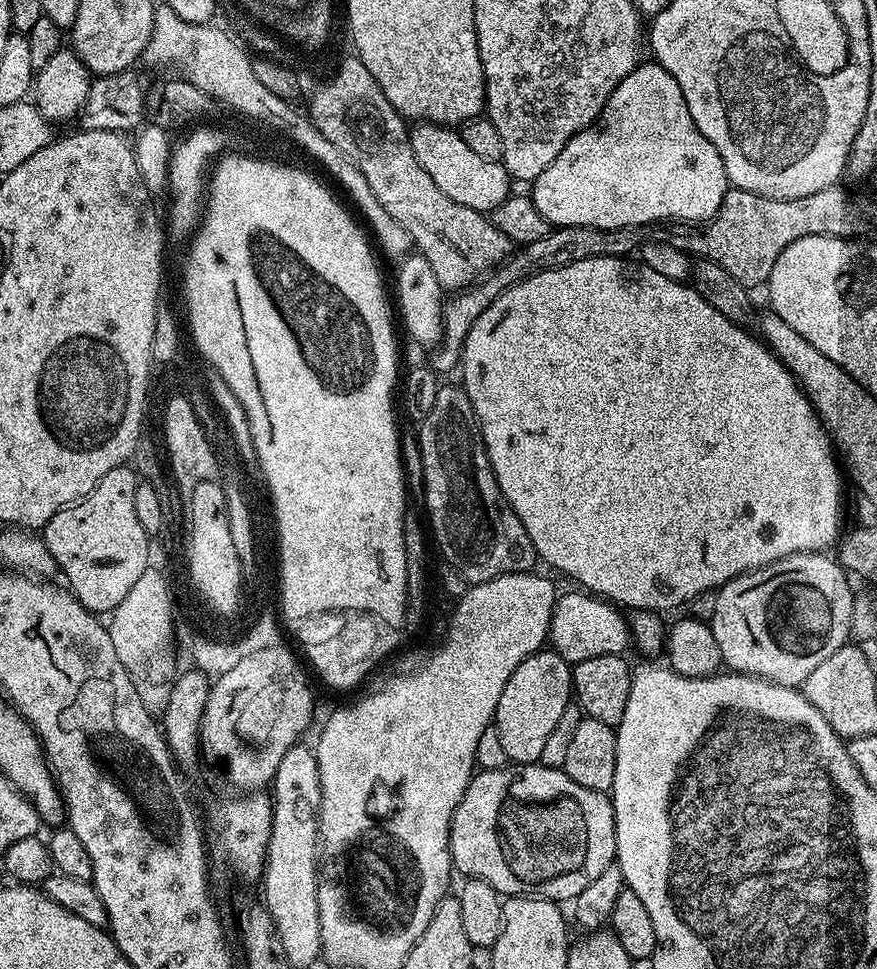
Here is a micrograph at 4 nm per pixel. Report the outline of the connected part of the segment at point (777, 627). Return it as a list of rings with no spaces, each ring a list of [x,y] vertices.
[[[799,552],[726,582],[716,592],[716,605],[710,621],[724,664],[741,676],[757,676],[787,688],[799,689],[806,678],[810,678],[810,673],[830,658],[830,654],[849,643],[854,591],[848,580],[849,573],[831,555]]]

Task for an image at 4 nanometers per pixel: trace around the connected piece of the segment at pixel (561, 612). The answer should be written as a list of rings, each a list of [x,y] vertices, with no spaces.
[[[584,590],[575,591],[565,596],[563,593],[556,601],[548,631],[551,651],[565,658],[571,657],[572,648],[580,658],[627,653],[627,648],[630,648],[630,629],[625,613],[603,598]]]

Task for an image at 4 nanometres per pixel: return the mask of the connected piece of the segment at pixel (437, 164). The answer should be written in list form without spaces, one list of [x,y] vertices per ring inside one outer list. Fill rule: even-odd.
[[[420,122],[411,129],[410,139],[418,166],[422,166],[422,170],[434,178],[434,186],[438,186],[446,198],[454,198],[454,202],[485,214],[491,214],[508,199],[510,177],[503,163],[474,154],[460,137],[459,131],[431,122]]]

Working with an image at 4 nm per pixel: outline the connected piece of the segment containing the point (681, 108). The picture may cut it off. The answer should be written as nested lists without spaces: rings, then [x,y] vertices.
[[[641,62],[636,65],[633,72],[626,74],[626,78],[622,78],[622,82],[618,82],[614,94],[610,94],[596,123],[584,128],[578,134],[574,134],[574,138],[570,138],[570,142],[566,142],[566,146],[562,146],[558,158],[554,158],[554,162],[550,162],[550,166],[546,166],[546,170],[542,170],[542,174],[538,174],[538,178],[531,181],[530,198],[538,212],[542,214],[542,218],[548,220],[549,225],[558,228],[590,226],[600,228],[606,234],[612,234],[615,228],[640,228],[643,224],[656,224],[659,220],[701,220],[701,222],[713,220],[726,198],[729,187],[726,166],[722,166],[722,158],[718,158],[718,150],[714,150],[714,146],[710,146],[710,142],[702,134],[702,130],[698,130],[698,126],[694,126],[694,118],[690,118],[690,106],[686,106],[686,98],[682,98],[682,86],[678,86],[678,82],[674,82],[671,74],[660,64]]]

